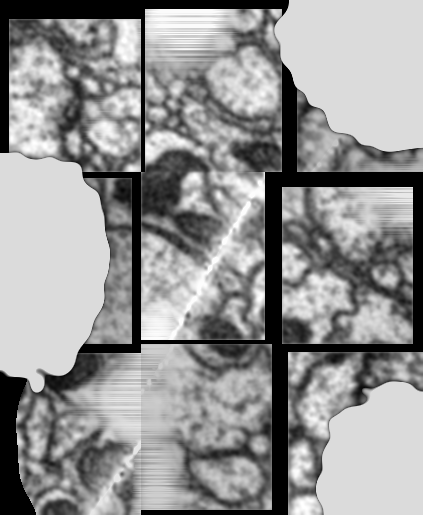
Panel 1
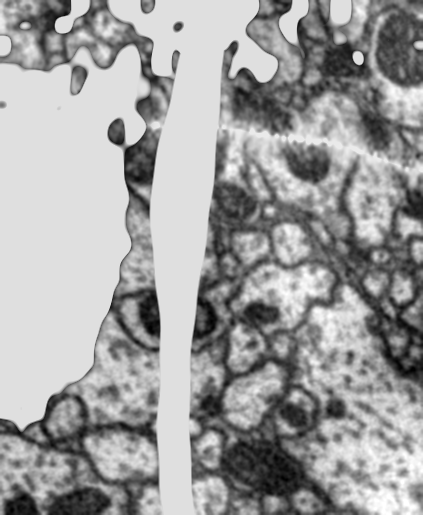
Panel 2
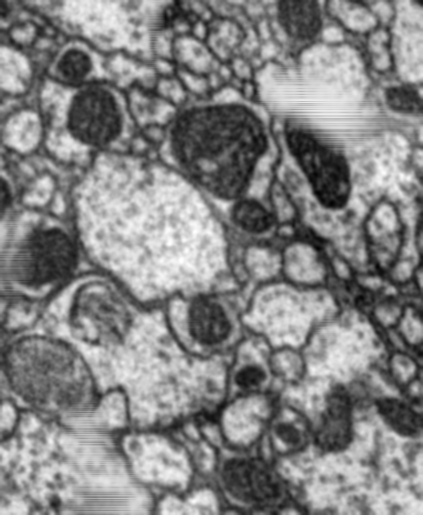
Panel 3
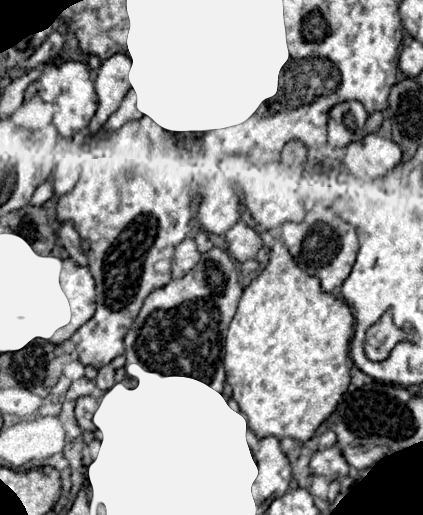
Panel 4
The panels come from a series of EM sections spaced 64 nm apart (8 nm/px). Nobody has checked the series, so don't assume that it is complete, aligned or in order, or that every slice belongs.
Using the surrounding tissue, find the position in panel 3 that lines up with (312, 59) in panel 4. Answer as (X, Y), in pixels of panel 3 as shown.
(350, 441)

